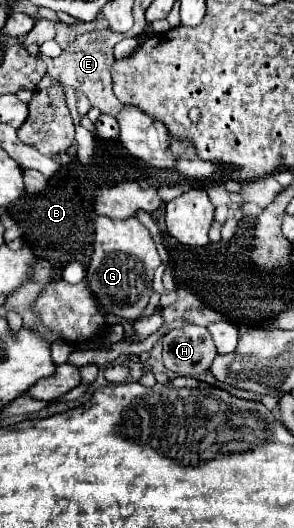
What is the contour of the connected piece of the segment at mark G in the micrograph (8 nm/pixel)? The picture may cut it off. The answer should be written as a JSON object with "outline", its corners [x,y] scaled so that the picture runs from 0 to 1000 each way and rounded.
{"outline":[[[330,409],[323,417],[316,485],[296,504],[296,542],[357,595],[384,595],[432,610],[452,610],[493,587],[514,561],[514,534],[548,489],[534,481],[507,436],[466,413],[384,417]]]}

